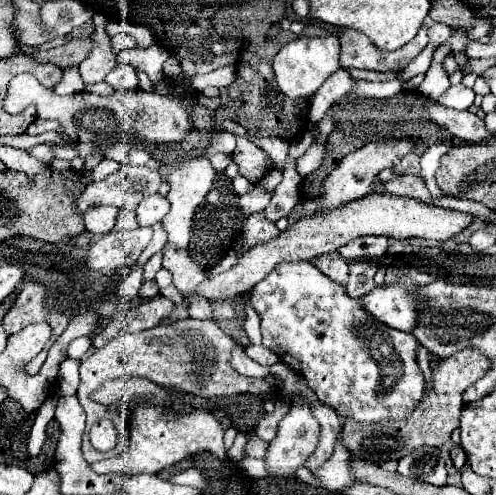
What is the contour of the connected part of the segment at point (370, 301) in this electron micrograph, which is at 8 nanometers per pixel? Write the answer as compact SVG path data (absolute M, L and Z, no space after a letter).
M396 284L374 288L370 294L360 298L360 304L368 314L390 328L412 332L412 328L416 326L420 300L410 288L402 288Z

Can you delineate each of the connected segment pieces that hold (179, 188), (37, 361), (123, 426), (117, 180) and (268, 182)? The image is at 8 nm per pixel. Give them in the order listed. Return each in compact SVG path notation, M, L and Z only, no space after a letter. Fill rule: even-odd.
M200 158L200 160L188 160L182 168L170 172L170 174L162 174L162 180L170 182L170 192L166 196L166 200L170 202L170 212L164 218L164 230L168 232L168 240L174 242L178 248L186 248L188 240L190 240L192 230L192 216L196 206L200 206L200 202L208 196L212 184L216 178L216 170L210 164L208 158Z
M48 344L44 346L44 350L38 354L38 356L34 356L26 366L24 366L24 372L28 374L28 376L34 376L34 374L38 374L38 370L40 370L40 366L44 364L44 360L46 360L46 354L48 354Z
M184 318L184 320L176 320L172 324L160 324L156 328L144 330L140 334L118 334L106 346L96 348L90 356L86 356L80 362L78 398L80 398L80 404L86 412L86 416L88 416L84 438L82 438L84 460L94 464L98 460L106 460L106 458L120 454L128 446L128 420L122 418L120 412L112 412L108 406L102 406L102 404L92 400L92 392L96 388L100 388L102 382L112 380L112 378L142 376L142 378L148 378L160 386L172 386L172 388L178 388L180 392L204 396L204 398L232 396L232 394L242 394L242 392L256 394L262 398L276 398L276 390L272 386L268 386L262 380L246 378L232 368L230 359L235 346L234 340L214 320ZM98 416L108 416L120 432L118 444L110 452L94 450L90 440L88 440L88 432L92 428L92 424L98 420Z
M122 166L100 182L92 182L76 200L78 214L84 216L94 206L116 206L136 210L140 200L158 193L160 175L148 166Z
M270 170L262 180L260 180L260 188L262 190L274 190L278 184L280 184L280 180L282 180L282 174L278 172L278 170Z

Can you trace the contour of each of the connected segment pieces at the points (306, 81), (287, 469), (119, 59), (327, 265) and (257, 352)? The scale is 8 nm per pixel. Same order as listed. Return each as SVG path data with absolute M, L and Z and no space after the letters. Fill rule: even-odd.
M338 36L302 37L288 42L274 58L278 88L288 98L312 98L316 90L326 82L326 78L340 68L338 54L340 54Z
M294 398L292 404L290 404L288 414L280 420L276 438L270 442L270 448L268 448L266 456L264 456L264 460L266 460L268 468L270 468L270 476L272 478L288 478L288 476L294 476L296 468L304 466L304 462L308 460L308 456L314 452L314 448L318 444L318 436L320 436L320 424L312 416L308 404L302 402L300 398Z
M156 44L148 48L132 48L122 50L116 55L116 63L132 64L134 68L144 70L154 84L162 80L162 64L166 62L168 52Z
M320 256L314 264L334 282L346 286L348 284L348 264L342 256Z
M248 346L246 348L246 352L248 352L248 358L252 358L252 360L256 360L258 364L268 364L268 366L272 366L272 364L276 364L278 362L278 356L276 354L272 354L268 348L264 348L264 346Z

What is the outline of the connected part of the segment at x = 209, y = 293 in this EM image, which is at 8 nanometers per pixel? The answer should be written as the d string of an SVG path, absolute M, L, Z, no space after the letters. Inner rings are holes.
M368 194L360 198L358 202L346 204L342 210L336 210L332 214L314 214L300 218L294 226L280 232L278 238L260 242L254 248L242 252L238 264L222 272L218 276L208 278L200 284L200 296L206 300L220 300L220 298L234 298L244 294L246 290L254 288L270 270L274 270L280 262L294 262L294 260L312 260L320 254L330 254L338 250L340 246L348 244L352 238L358 236L392 236L398 240L414 240L414 238L432 238L432 240L450 240L462 230L466 230L472 224L474 216L446 210L440 206L430 206L414 198L404 196L390 196L390 194Z

